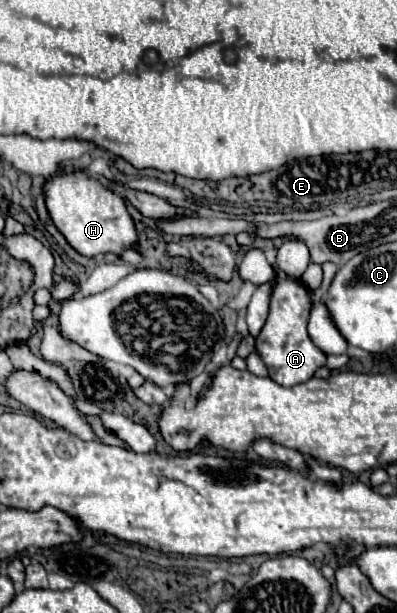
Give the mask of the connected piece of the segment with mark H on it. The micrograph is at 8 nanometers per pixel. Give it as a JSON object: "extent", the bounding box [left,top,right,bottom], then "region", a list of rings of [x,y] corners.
{"extent":[44,170,138,258],"region":[[[58,170],[44,186],[46,206],[54,226],[64,234],[68,244],[82,256],[96,258],[100,254],[122,256],[122,252],[138,248],[138,232],[130,218],[124,200],[108,190],[102,182],[84,172]]]}

